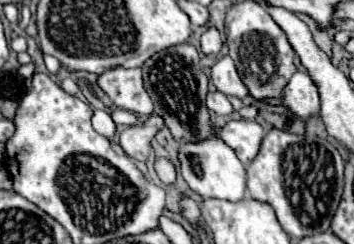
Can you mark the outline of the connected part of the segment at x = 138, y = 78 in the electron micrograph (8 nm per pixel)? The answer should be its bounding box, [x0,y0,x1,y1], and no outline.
[98,67,152,115]

